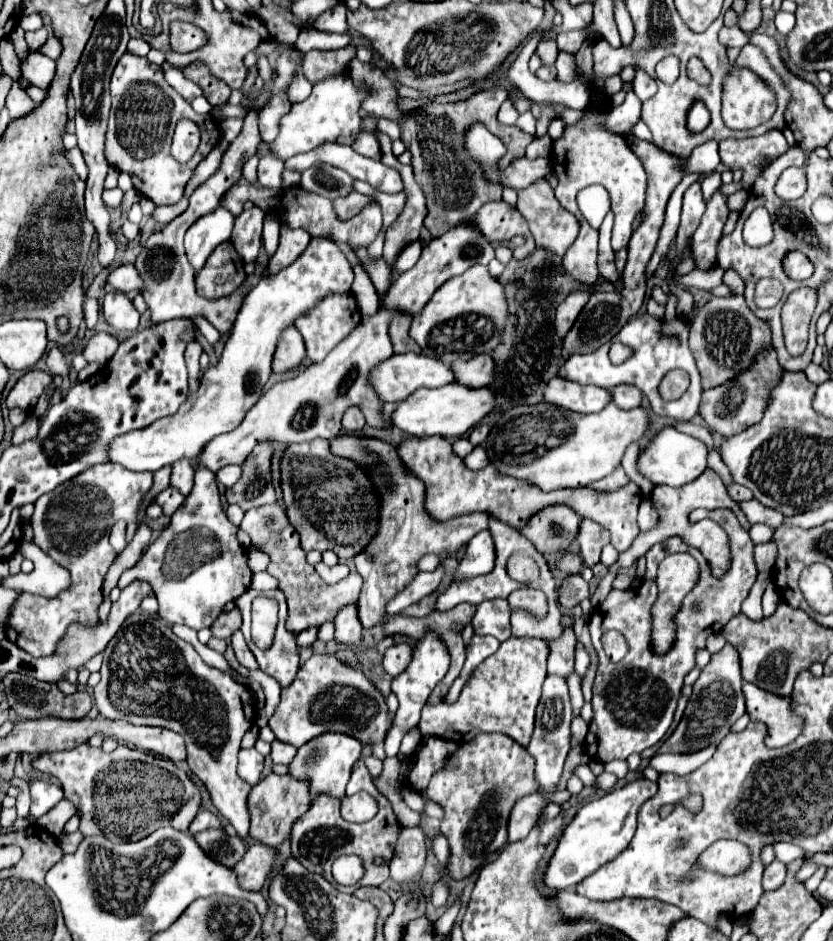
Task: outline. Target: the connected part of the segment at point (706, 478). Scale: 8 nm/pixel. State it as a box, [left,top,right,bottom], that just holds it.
[590,469,750,607]

